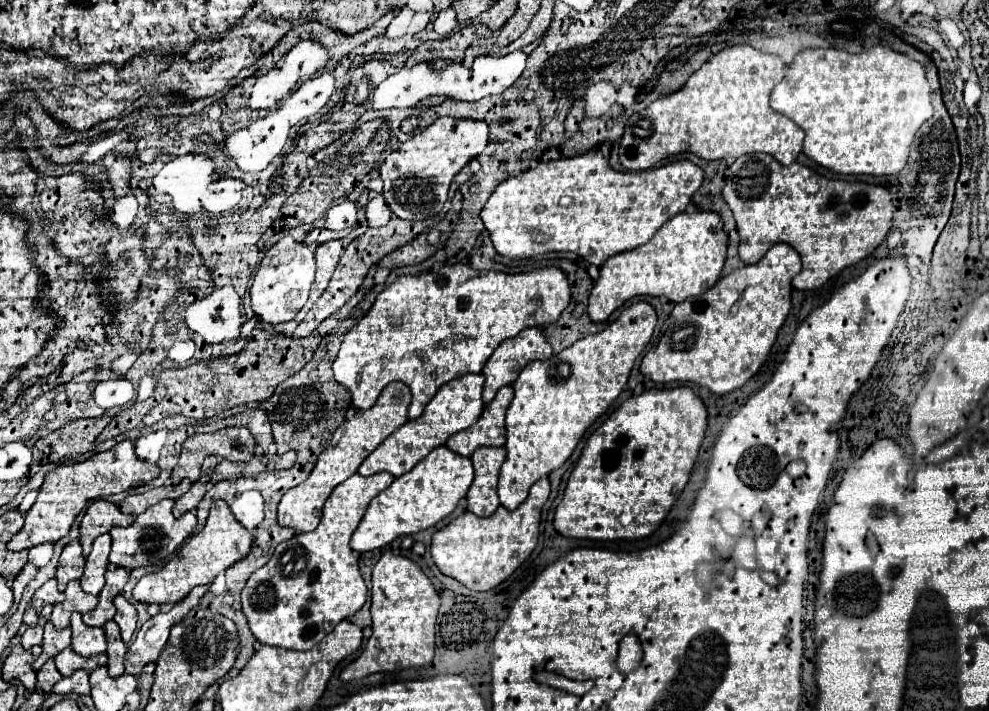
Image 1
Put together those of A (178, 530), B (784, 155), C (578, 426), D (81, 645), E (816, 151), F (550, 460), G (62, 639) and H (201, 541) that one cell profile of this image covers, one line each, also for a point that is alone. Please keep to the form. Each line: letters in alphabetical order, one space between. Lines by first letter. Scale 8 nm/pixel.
A
B
C F
D
E
G
H

